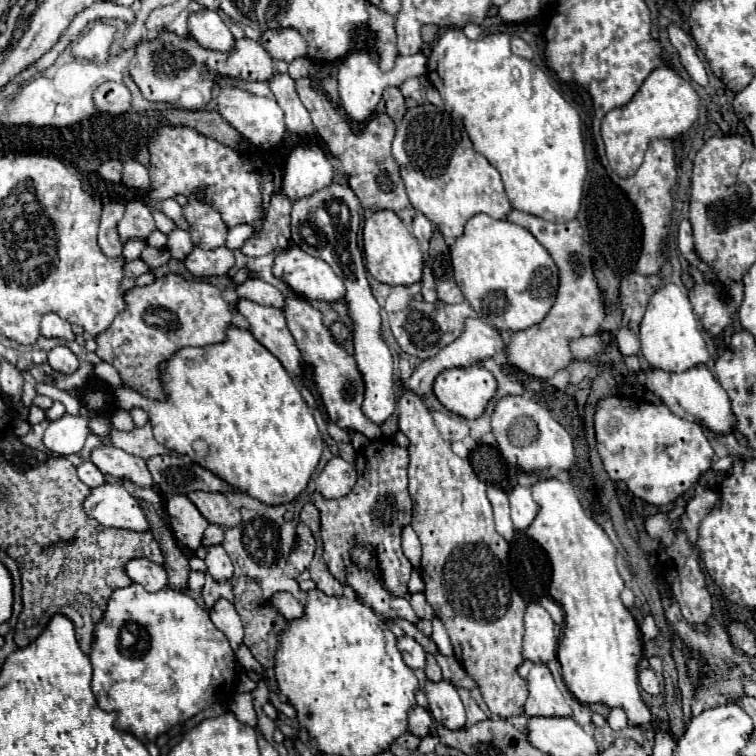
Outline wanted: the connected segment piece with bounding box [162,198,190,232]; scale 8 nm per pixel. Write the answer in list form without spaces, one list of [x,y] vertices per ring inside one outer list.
[[[168,198],[168,200],[164,200],[162,202],[162,212],[168,216],[168,218],[172,218],[174,220],[174,224],[180,228],[180,230],[190,230],[190,224],[186,222],[186,216],[184,216],[184,212],[182,212],[182,206],[176,202],[176,200],[172,200],[172,198]]]

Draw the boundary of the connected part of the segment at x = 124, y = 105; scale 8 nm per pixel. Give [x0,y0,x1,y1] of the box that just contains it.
[94,82,130,114]

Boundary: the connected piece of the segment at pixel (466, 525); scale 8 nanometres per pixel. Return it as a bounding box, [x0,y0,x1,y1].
[398,382,528,718]

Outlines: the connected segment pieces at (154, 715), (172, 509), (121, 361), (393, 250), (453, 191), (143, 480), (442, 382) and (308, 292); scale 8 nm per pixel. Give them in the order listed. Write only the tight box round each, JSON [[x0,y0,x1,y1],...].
[[90,584,238,744],[166,494,208,550],[96,274,232,400],[364,210,422,286],[384,88,512,238],[90,446,152,486],[434,364,496,420],[274,246,346,302]]

